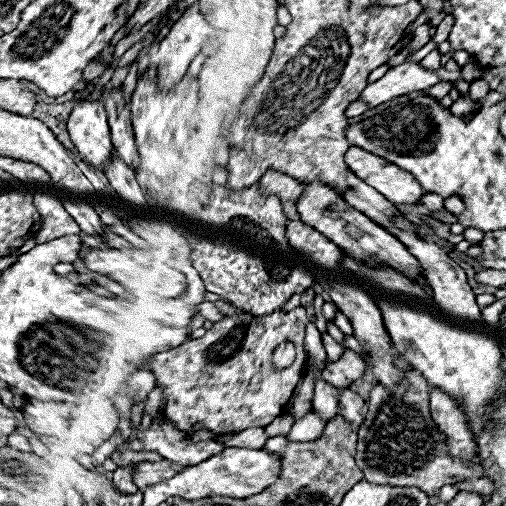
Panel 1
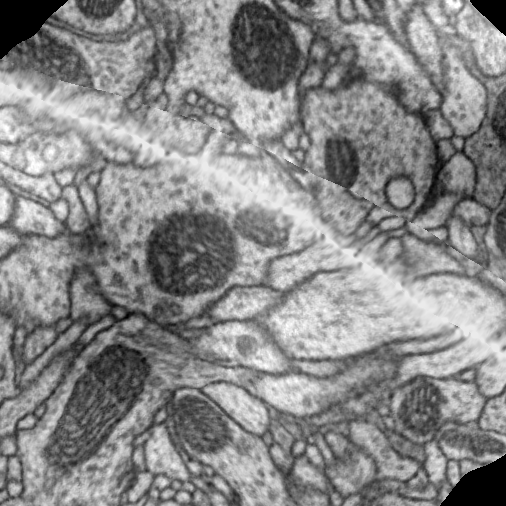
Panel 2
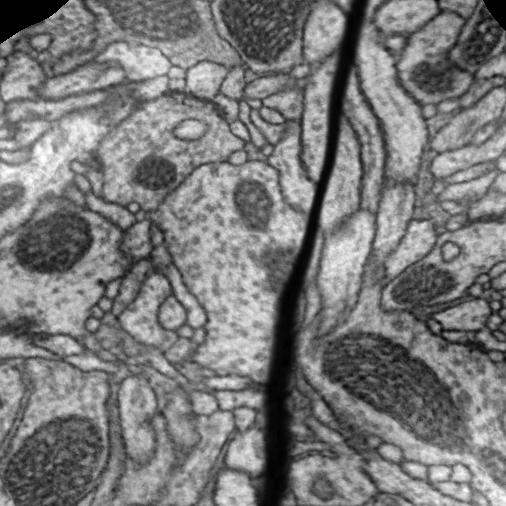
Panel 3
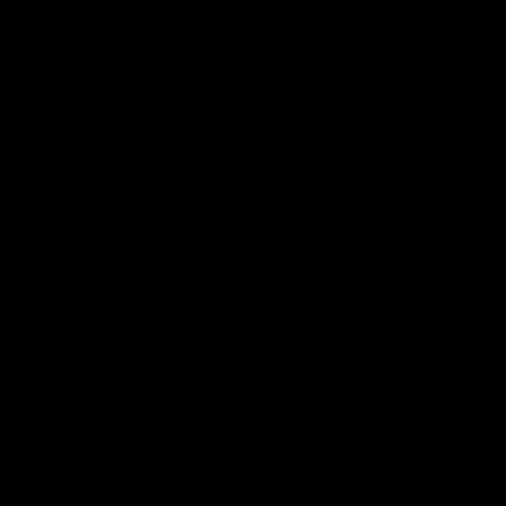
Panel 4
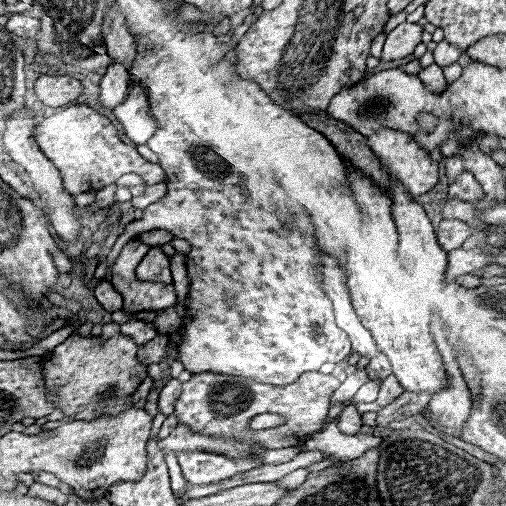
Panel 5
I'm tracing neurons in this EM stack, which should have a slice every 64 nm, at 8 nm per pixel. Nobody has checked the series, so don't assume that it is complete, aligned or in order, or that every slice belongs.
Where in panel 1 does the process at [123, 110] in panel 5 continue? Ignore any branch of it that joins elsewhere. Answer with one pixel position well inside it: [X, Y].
[127, 186]

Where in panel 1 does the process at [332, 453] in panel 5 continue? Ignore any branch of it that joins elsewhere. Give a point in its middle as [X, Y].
[312, 428]

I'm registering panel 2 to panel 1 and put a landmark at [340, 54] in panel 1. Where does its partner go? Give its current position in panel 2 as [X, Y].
[90, 442]

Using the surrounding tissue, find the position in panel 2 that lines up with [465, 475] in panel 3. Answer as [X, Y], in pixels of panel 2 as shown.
[12, 487]

